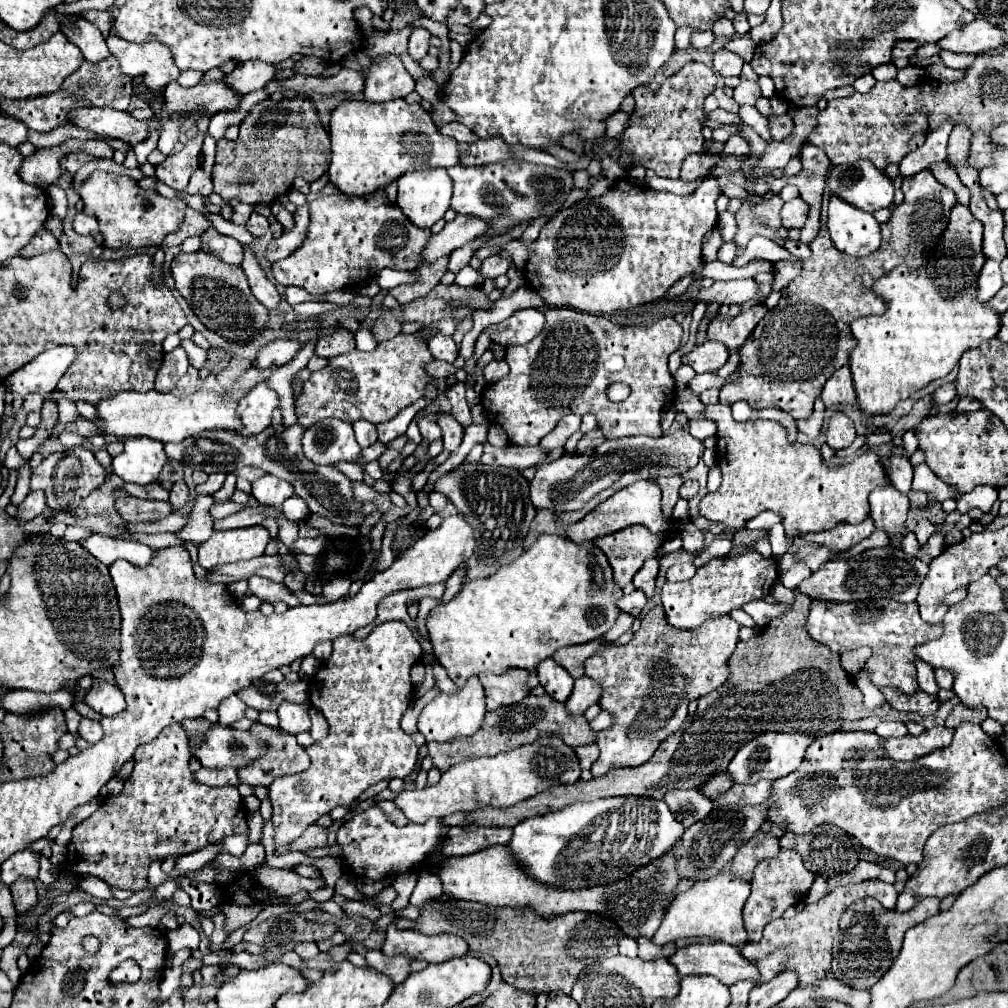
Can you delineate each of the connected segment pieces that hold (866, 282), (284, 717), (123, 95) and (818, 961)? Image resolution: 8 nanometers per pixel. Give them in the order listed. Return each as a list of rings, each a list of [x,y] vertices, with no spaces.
[[[929,170],[903,178],[901,188],[905,192],[905,200],[899,204],[903,212],[893,210],[891,220],[881,226],[881,248],[867,258],[851,258],[839,252],[831,242],[827,226],[821,226],[817,238],[809,242],[811,258],[801,260],[801,274],[789,282],[779,304],[757,324],[757,334],[751,334],[739,348],[739,378],[721,388],[721,404],[731,406],[737,400],[747,400],[753,408],[779,406],[795,420],[813,414],[813,402],[835,372],[835,362],[839,362],[839,368],[845,366],[855,348],[849,324],[855,318],[885,312],[883,300],[871,292],[873,280],[909,258],[927,256],[943,234],[949,210],[957,202],[955,192],[935,180]]]
[[[281,702],[281,706],[277,708],[279,714],[279,728],[283,728],[285,732],[297,734],[303,730],[311,728],[311,720],[309,720],[309,704],[305,702]]]
[[[111,54],[103,62],[83,62],[77,72],[67,76],[61,90],[69,96],[89,102],[91,106],[107,106],[113,110],[127,110],[133,84],[131,78],[119,70],[119,60]]]
[[[865,880],[865,882],[859,882],[859,884],[847,884],[847,886],[835,888],[831,894],[827,894],[819,902],[807,904],[803,908],[803,912],[799,912],[797,916],[793,916],[793,918],[777,918],[777,920],[769,922],[765,926],[761,942],[747,942],[745,948],[743,948],[743,956],[747,960],[757,960],[759,956],[765,956],[767,952],[773,952],[775,948],[785,948],[785,952],[789,956],[787,970],[795,970],[799,974],[801,984],[817,982],[831,968],[831,944],[833,944],[835,932],[839,930],[841,912],[847,906],[851,906],[855,900],[867,898],[867,896],[879,900],[883,904],[883,908],[893,910],[899,894],[897,894],[893,884],[887,884],[887,882],[881,882],[881,880]]]

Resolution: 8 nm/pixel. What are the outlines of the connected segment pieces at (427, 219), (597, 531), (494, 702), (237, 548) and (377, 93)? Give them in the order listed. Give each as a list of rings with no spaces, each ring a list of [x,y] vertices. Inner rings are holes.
[[[445,168],[405,172],[397,184],[397,206],[415,226],[431,228],[449,210],[453,180]]]
[[[637,480],[635,484],[625,486],[619,492],[615,492],[611,498],[603,500],[583,520],[579,520],[575,524],[569,524],[567,526],[567,538],[581,544],[585,540],[593,540],[593,538],[617,532],[617,530],[621,530],[625,526],[631,526],[631,524],[643,524],[651,532],[661,532],[661,530],[665,530],[665,522],[663,522],[659,500],[661,500],[661,490],[659,490],[657,484],[653,484],[651,480]]]
[[[507,668],[501,674],[481,674],[479,680],[483,682],[485,696],[487,696],[487,710],[497,710],[501,706],[515,704],[523,700],[531,690],[527,688],[529,670],[523,668]]]
[[[263,526],[213,532],[213,536],[199,546],[199,564],[209,570],[227,562],[251,560],[263,554],[269,540],[271,536]]]
[[[385,54],[361,72],[365,74],[363,94],[367,102],[387,102],[395,98],[405,98],[415,88],[413,76],[407,72],[401,58],[395,54]]]

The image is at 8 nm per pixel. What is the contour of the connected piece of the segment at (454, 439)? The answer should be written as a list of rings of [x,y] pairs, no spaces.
[[[437,414],[437,424],[443,430],[443,446],[445,450],[453,452],[461,444],[463,438],[463,428],[461,424],[453,418],[453,414]]]

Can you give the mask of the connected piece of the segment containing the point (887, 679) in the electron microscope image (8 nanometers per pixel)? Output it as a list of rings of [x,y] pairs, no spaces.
[[[815,600],[811,604],[811,612],[807,618],[807,630],[813,640],[829,646],[833,652],[841,654],[845,650],[853,650],[859,646],[869,646],[873,656],[867,660],[865,670],[871,672],[873,684],[895,686],[907,694],[915,692],[917,676],[915,676],[915,654],[913,646],[935,640],[943,634],[941,624],[923,622],[919,616],[919,608],[915,602],[903,604],[895,600],[865,600],[865,602],[823,602]]]

